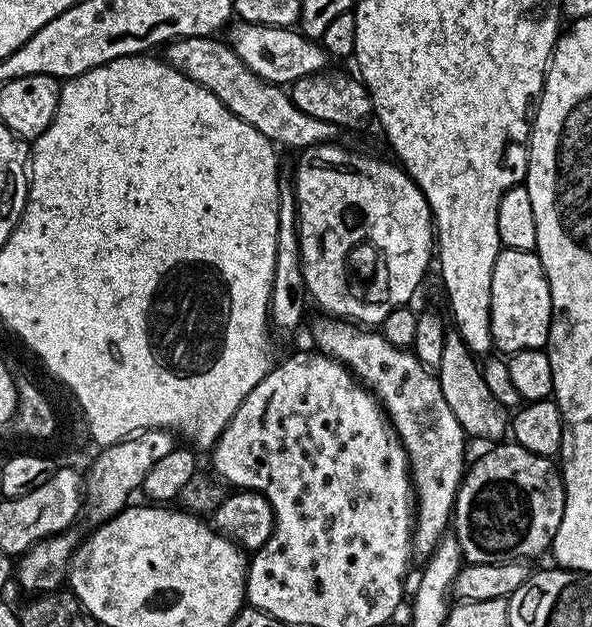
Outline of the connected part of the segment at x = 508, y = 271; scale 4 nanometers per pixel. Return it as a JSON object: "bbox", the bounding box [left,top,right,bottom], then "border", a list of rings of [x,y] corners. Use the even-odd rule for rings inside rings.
{"bbox":[490,248,552,355],"border":[[[501,248],[494,263],[490,279],[490,331],[492,344],[501,354],[511,355],[527,349],[544,349],[548,344],[548,332],[552,322],[552,300],[546,271],[540,262],[540,256],[531,249]]]}

